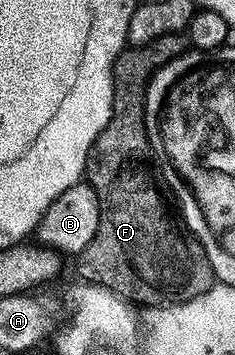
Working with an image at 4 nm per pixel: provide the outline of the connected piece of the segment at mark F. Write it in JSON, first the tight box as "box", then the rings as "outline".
{"box":[77,35,216,305],"outline":[[[165,35],[150,43],[127,46],[119,55],[114,63],[114,112],[110,114],[108,125],[104,125],[90,147],[90,158],[86,160],[85,174],[98,198],[100,221],[96,237],[92,237],[86,250],[77,256],[78,275],[82,278],[79,280],[115,291],[119,297],[134,305],[145,301],[146,287],[152,294],[159,295],[163,304],[167,304],[183,303],[192,297],[200,297],[216,283],[201,247],[192,245],[187,232],[177,222],[174,224],[170,220],[166,212],[167,196],[158,192],[150,176],[150,167],[146,164],[146,155],[148,159],[151,154],[150,138],[146,136],[146,87],[155,71],[159,71],[165,63],[180,54],[178,41],[178,35]]]}

